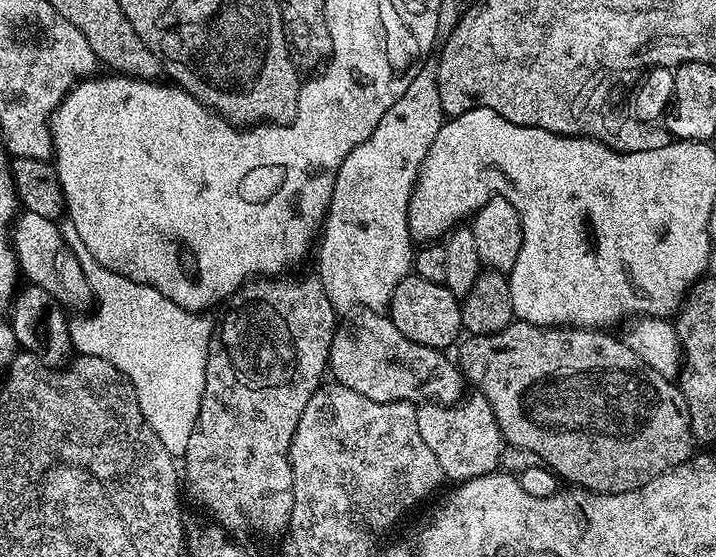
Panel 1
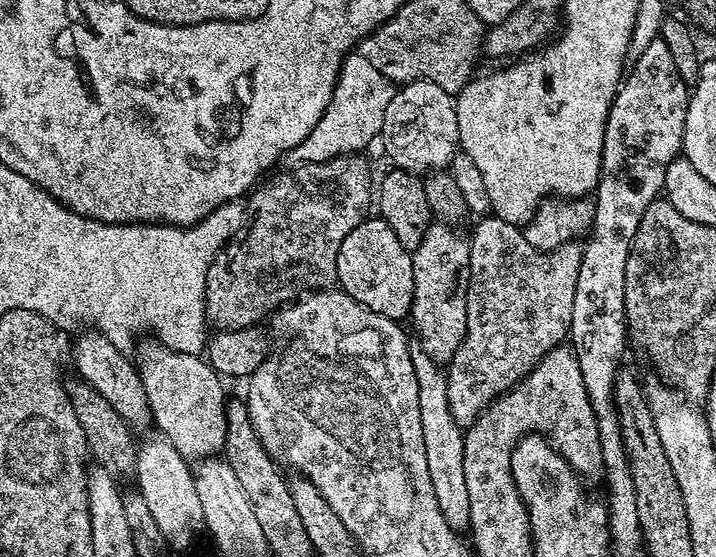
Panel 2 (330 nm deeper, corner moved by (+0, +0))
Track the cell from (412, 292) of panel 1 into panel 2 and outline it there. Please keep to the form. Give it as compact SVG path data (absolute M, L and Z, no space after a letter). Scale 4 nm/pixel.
M365 218L346 234L338 250L336 278L339 287L362 306L397 322L411 313L414 302L414 266L412 252L398 242L394 230L379 218Z

